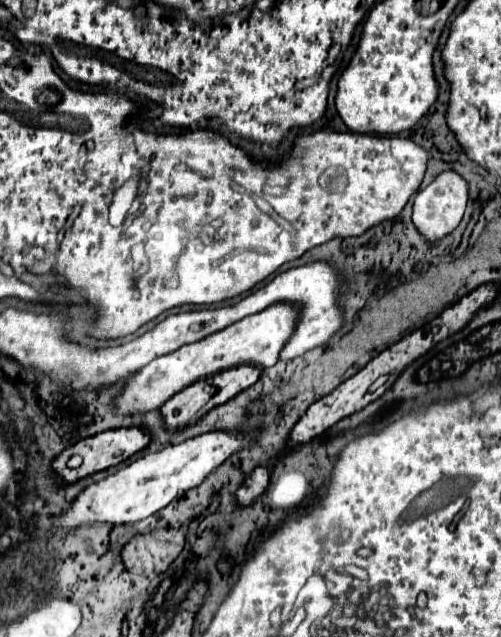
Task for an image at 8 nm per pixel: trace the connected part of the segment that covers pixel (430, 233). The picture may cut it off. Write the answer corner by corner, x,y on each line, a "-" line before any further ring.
447,169
443,173
439,173
431,185
427,185
425,189
421,189
415,195
415,205
413,205
413,223
415,227
427,237
427,239
441,239
443,235
451,233
467,207
469,201
469,183
453,169

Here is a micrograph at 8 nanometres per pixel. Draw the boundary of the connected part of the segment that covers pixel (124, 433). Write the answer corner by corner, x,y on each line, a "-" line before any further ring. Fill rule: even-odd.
121,427
121,429
109,429
109,431
103,431
99,435
93,435
93,437
87,437
87,439
81,439
79,443
75,443
73,447
65,449
53,463
53,469
59,473
59,477
63,479
63,483
71,483
71,481
77,481
77,479
83,479
83,477
89,477
93,473
99,473
99,471
105,471
109,467
115,467
119,463
123,463
125,459
129,459
131,455
143,451
145,447
149,447
151,443
151,431
149,429
143,429
143,427
-
73,455
79,455
83,459
83,463
79,467
69,467
69,459

